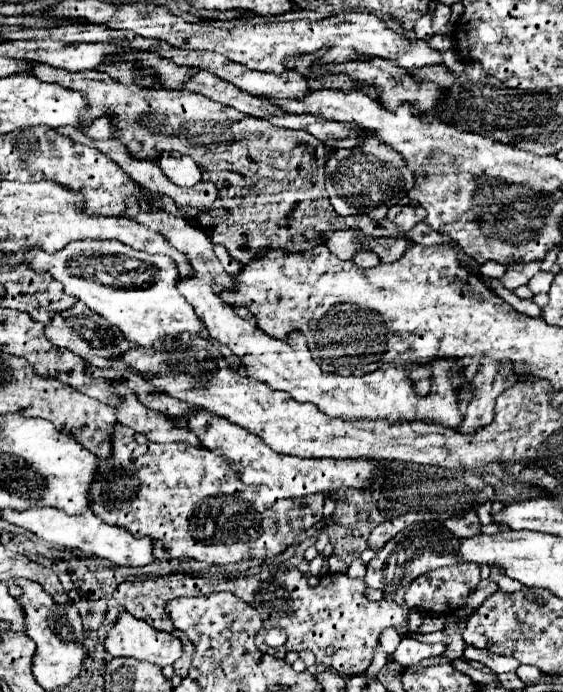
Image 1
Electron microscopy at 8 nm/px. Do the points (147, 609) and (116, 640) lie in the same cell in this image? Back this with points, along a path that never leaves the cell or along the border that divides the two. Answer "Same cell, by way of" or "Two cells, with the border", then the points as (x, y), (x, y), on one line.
Two cells, with the border (122, 611), (127, 611), (135, 616), (135, 618), (144, 620), (157, 630), (168, 632), (174, 634), (177, 638), (181, 638)

